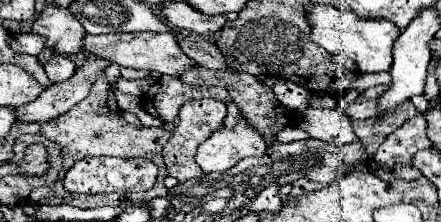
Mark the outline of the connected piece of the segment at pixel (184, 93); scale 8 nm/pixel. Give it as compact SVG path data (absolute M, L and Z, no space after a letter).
M162 75L158 83L150 87L148 95L142 97L140 105L152 117L158 117L162 121L174 121L184 103L204 97L216 97L225 104L231 101L228 91L222 87L186 85L176 77Z

